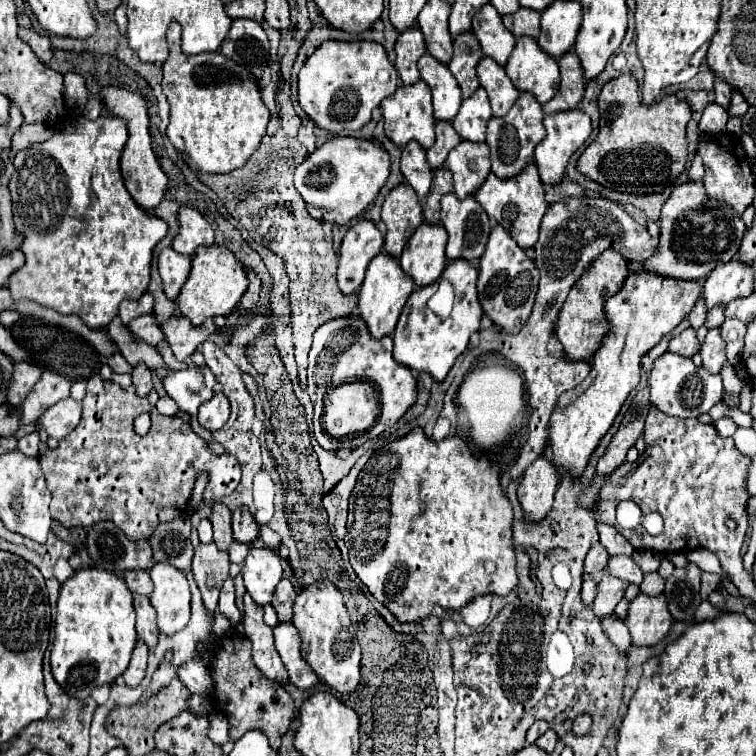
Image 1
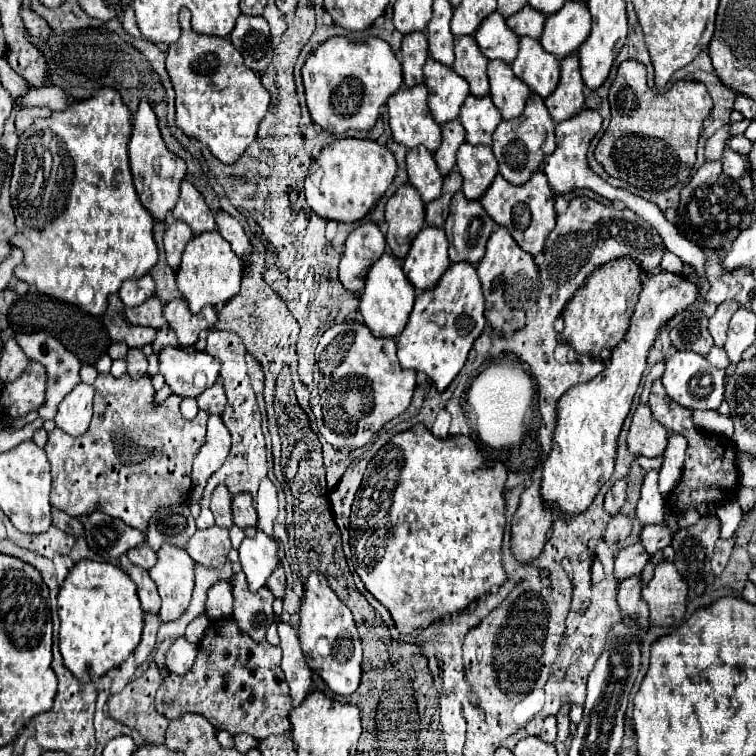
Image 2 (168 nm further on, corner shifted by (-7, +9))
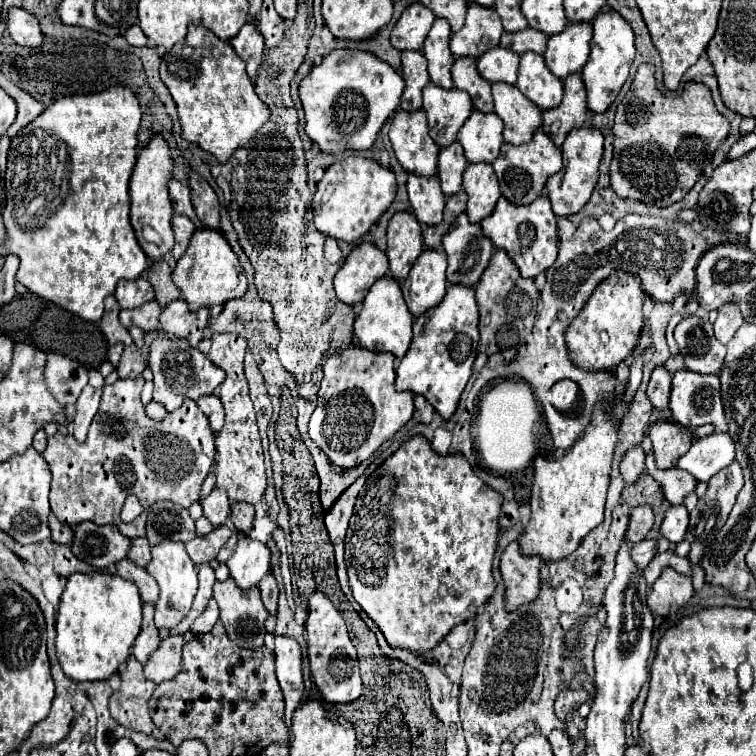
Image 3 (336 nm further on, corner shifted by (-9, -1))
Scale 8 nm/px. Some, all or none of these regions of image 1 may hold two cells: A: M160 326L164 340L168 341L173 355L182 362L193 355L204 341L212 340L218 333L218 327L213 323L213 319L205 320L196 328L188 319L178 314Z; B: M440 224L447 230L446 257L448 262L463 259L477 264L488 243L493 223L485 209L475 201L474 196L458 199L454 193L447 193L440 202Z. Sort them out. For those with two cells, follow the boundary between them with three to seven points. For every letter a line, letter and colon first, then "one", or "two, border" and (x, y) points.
A: one
B: one

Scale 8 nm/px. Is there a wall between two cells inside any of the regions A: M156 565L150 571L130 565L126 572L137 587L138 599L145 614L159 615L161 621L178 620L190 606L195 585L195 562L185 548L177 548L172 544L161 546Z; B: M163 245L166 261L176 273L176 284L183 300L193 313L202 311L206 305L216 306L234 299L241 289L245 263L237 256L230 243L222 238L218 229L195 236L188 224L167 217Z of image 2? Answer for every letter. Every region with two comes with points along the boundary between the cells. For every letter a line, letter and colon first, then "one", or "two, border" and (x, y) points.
A: two, border (148, 571), (147, 573), (155, 584), (159, 595), (159, 615)
B: two, border (194, 235), (181, 254), (181, 261), (177, 271)

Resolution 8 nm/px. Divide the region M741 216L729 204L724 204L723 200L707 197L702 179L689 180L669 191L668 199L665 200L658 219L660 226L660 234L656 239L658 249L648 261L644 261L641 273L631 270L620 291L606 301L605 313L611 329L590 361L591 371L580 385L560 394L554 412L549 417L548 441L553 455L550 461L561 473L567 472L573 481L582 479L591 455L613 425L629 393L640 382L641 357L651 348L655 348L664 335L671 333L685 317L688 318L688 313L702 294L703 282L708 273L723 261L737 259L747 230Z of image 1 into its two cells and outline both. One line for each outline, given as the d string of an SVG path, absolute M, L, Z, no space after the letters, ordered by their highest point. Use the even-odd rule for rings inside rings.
M702 179L689 180L681 185L676 185L669 191L668 199L665 200L660 219L658 219L660 226L660 234L656 239L658 249L648 261L644 261L642 269L648 273L662 275L662 277L703 283L708 277L708 273L711 273L717 264L737 259L741 242L747 230L741 216L729 204L724 204L723 200L707 197Z
M631 270L620 291L606 301L605 313L611 329L590 361L591 371L580 385L560 394L554 412L549 417L548 441L551 455L553 455L550 461L561 473L567 472L571 475L573 481L582 479L583 471L585 471L591 455L613 425L613 421L630 395L629 393L640 382L641 357L647 354L651 348L655 348L664 335L671 333L685 317L688 318L688 313L691 312L698 297L702 294L703 283L662 277L659 274L648 273L646 270L640 270L640 272L635 273L634 270Z

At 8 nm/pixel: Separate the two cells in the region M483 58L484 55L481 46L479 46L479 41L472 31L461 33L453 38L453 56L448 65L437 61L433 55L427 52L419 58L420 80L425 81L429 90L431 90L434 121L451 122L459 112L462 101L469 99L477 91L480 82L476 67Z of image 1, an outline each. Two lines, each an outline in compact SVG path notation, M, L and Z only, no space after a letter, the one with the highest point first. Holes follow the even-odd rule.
M472 31L461 33L453 38L453 56L446 67L459 84L463 100L469 99L480 86L476 67L483 58L479 41Z
M430 53L419 58L420 80L431 90L434 121L451 122L461 108L462 91L449 68Z

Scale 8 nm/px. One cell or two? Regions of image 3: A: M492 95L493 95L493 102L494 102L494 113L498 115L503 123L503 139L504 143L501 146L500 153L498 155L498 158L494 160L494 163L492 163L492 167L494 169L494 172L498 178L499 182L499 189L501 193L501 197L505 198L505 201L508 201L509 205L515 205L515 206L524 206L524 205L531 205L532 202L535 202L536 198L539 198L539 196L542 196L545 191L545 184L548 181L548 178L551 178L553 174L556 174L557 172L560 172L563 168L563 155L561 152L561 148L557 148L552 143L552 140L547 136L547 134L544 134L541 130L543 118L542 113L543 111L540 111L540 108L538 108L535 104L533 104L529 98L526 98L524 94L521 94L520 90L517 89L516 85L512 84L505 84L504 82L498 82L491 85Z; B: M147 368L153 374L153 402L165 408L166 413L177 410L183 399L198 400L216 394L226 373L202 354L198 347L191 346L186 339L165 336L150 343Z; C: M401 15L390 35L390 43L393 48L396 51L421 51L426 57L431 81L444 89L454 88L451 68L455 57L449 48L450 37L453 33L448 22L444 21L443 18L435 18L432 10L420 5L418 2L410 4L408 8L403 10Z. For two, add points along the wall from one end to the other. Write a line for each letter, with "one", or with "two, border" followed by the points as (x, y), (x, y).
A: two, border (540, 129), (533, 134), (530, 141), (525, 143), (514, 145), (505, 141)
B: one
C: two, border (435, 18), (423, 40), (421, 50)

